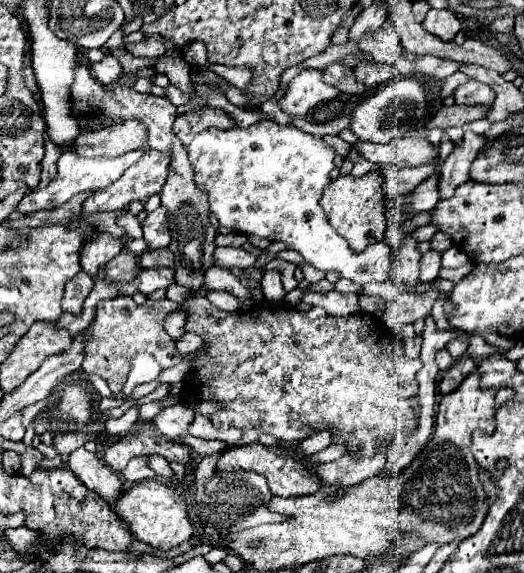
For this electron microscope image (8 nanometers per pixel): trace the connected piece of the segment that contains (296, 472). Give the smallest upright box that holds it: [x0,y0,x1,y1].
[217,443,321,497]

